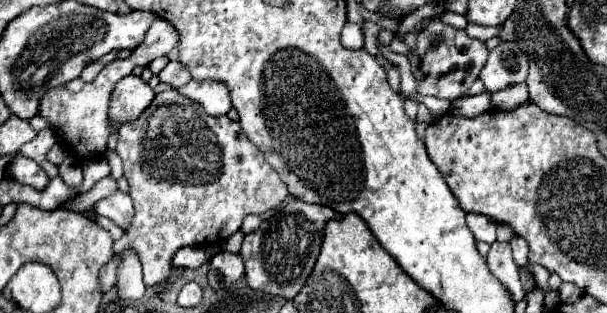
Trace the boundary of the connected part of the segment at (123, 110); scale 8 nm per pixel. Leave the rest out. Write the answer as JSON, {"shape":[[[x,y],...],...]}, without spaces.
{"shape":[[[127,75],[117,83],[109,103],[109,119],[113,119],[113,135],[109,135],[109,149],[117,147],[117,131],[123,123],[137,119],[149,103],[153,103],[155,91],[139,77]]]}

